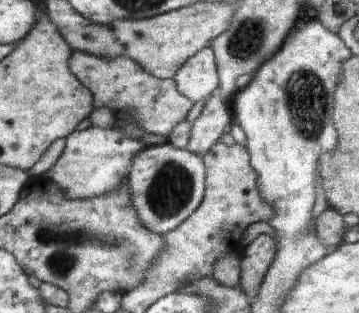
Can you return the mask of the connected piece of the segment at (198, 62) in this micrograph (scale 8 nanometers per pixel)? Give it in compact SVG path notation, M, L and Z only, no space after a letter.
M211 45L190 57L173 79L177 89L195 103L212 96L213 90L219 88L218 75L216 55Z

